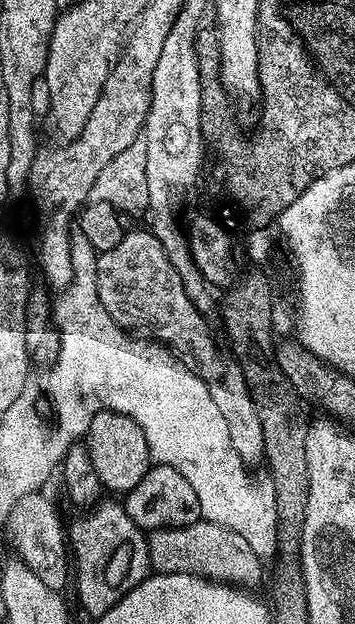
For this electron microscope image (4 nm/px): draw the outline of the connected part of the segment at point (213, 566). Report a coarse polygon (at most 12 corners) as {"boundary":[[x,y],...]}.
{"boundary":[[199,519],[153,530],[154,573],[239,587],[262,577],[236,531]]}

